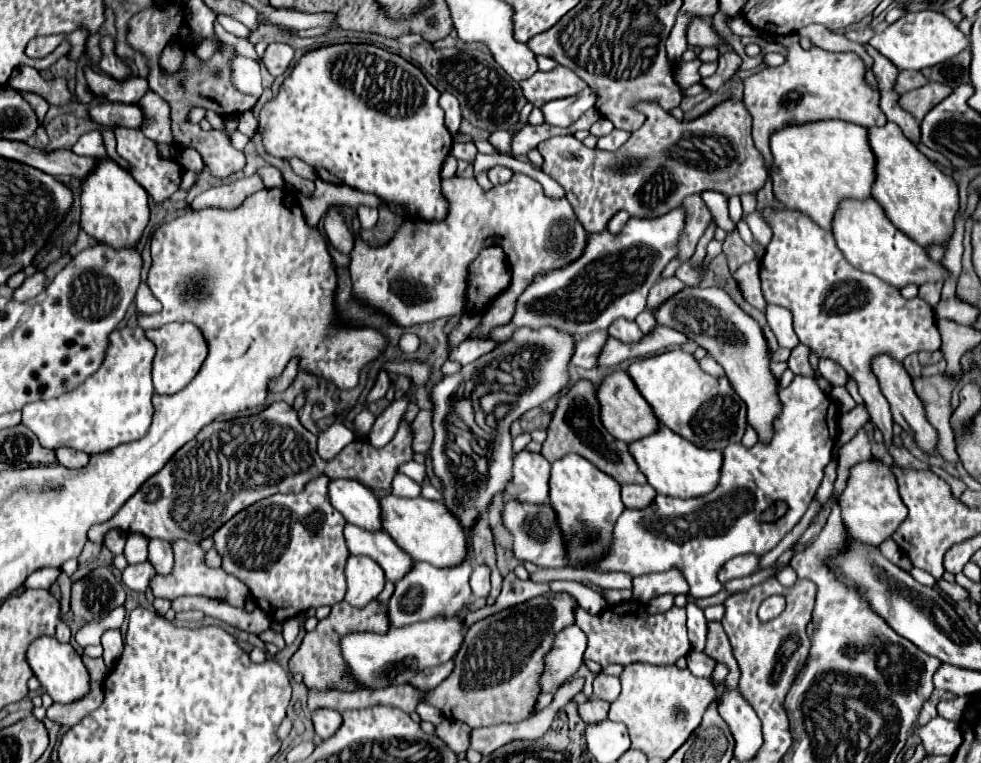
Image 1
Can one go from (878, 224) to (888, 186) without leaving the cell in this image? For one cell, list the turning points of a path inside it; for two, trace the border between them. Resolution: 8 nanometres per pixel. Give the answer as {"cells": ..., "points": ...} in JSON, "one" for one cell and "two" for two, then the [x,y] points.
{"cells":"two","points":[[873,197],[884,209],[888,220],[898,230],[904,232],[916,244],[920,244],[920,246],[928,249]]}

